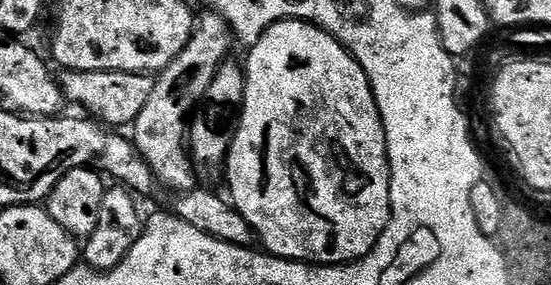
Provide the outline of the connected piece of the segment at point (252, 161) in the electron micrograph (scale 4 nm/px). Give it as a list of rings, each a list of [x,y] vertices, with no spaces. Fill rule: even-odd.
[[[296,20],[275,22],[261,33],[261,39],[252,43],[248,50],[249,59],[244,59],[243,62],[245,101],[241,103],[237,131],[229,155],[223,163],[225,178],[229,181],[228,197],[231,199],[233,209],[243,216],[243,220],[247,220],[247,224],[251,224],[259,246],[261,242],[260,249],[264,253],[273,255],[274,258],[286,258],[292,262],[311,262],[319,266],[344,266],[346,262],[357,262],[375,248],[379,236],[383,236],[387,228],[389,217],[393,215],[389,207],[391,184],[385,125],[363,68],[332,34],[320,30],[310,22]]]

